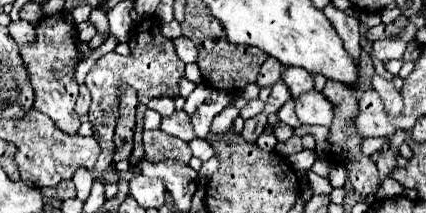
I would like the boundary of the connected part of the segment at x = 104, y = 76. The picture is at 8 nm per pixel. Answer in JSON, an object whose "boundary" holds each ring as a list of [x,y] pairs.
{"boundary":[[[155,16],[141,18],[141,22],[137,24],[129,40],[131,54],[122,56],[112,51],[101,56],[85,78],[85,84],[93,98],[91,108],[89,108],[89,122],[93,124],[95,138],[101,144],[101,156],[97,160],[95,170],[107,170],[113,164],[113,152],[115,152],[113,132],[115,132],[117,116],[119,116],[121,84],[129,84],[137,92],[141,104],[147,104],[149,100],[161,98],[161,96],[169,96],[169,98],[179,96],[179,82],[185,76],[185,62],[177,56],[173,40],[165,38],[159,26],[161,22]]]}

